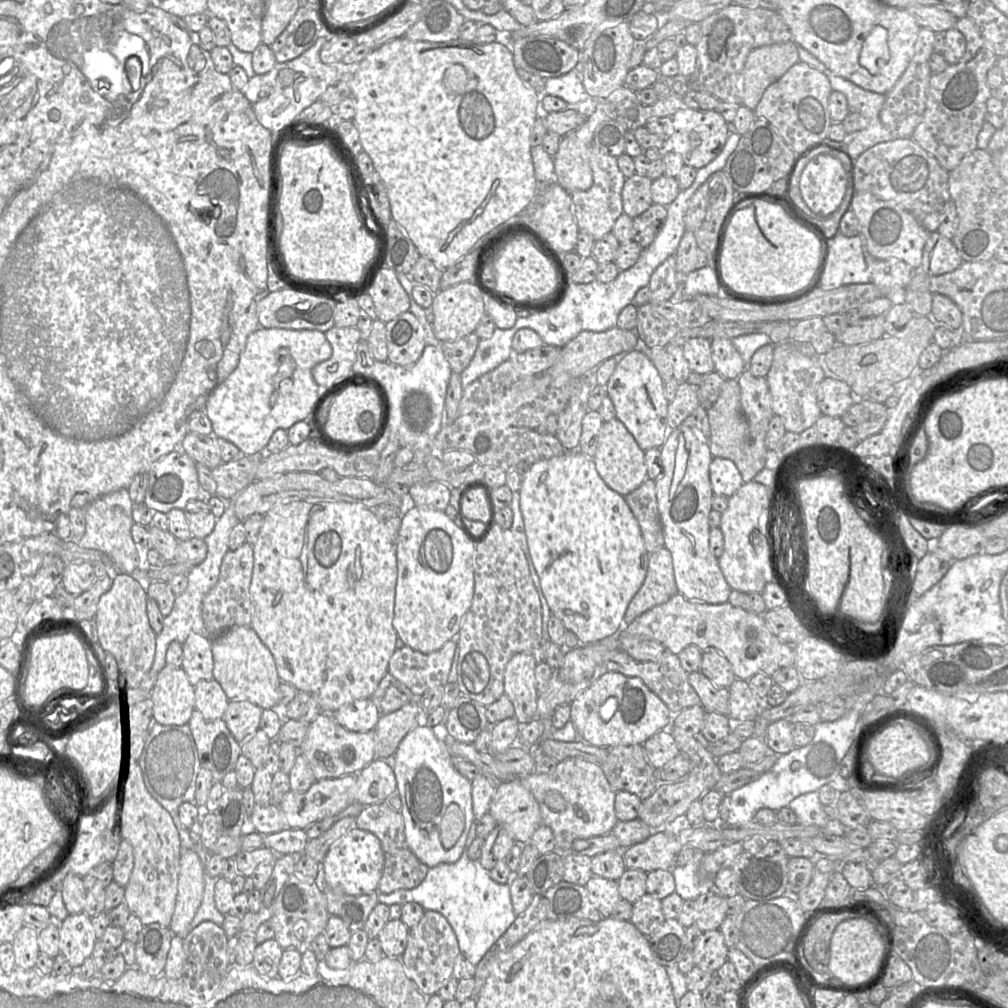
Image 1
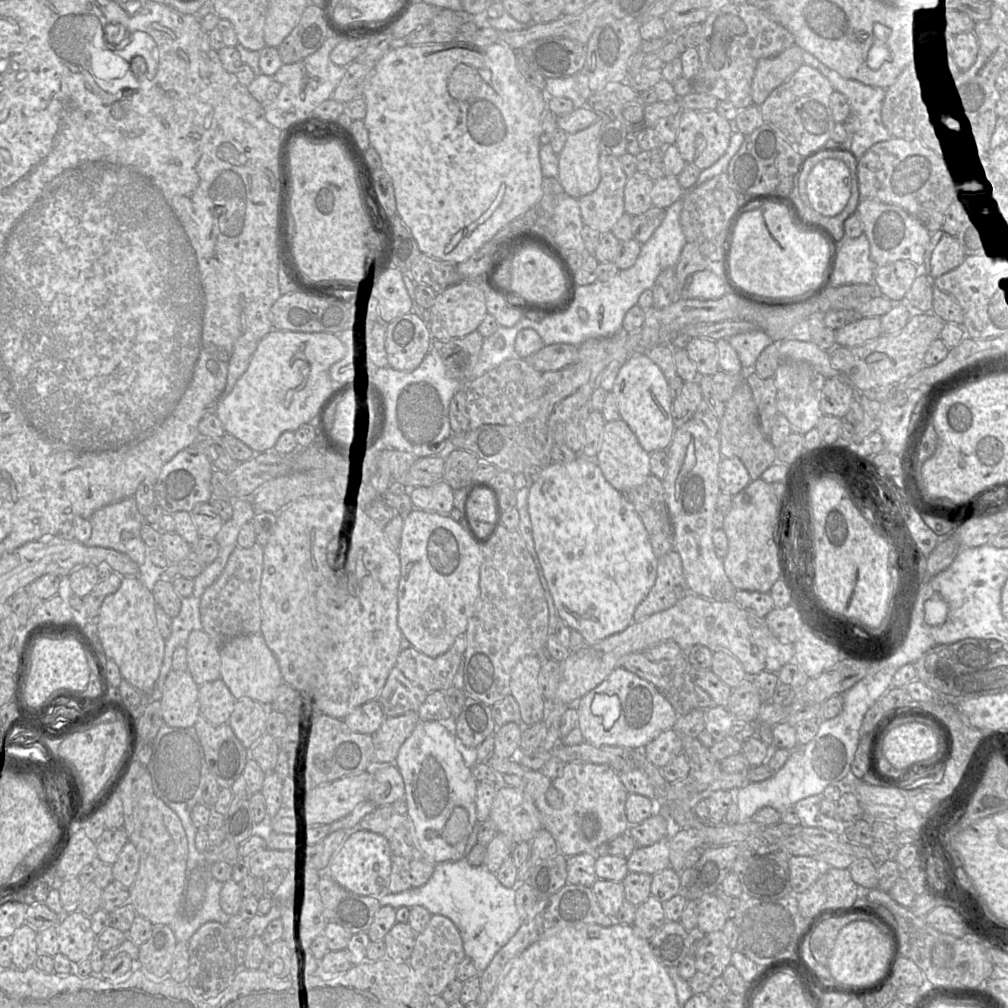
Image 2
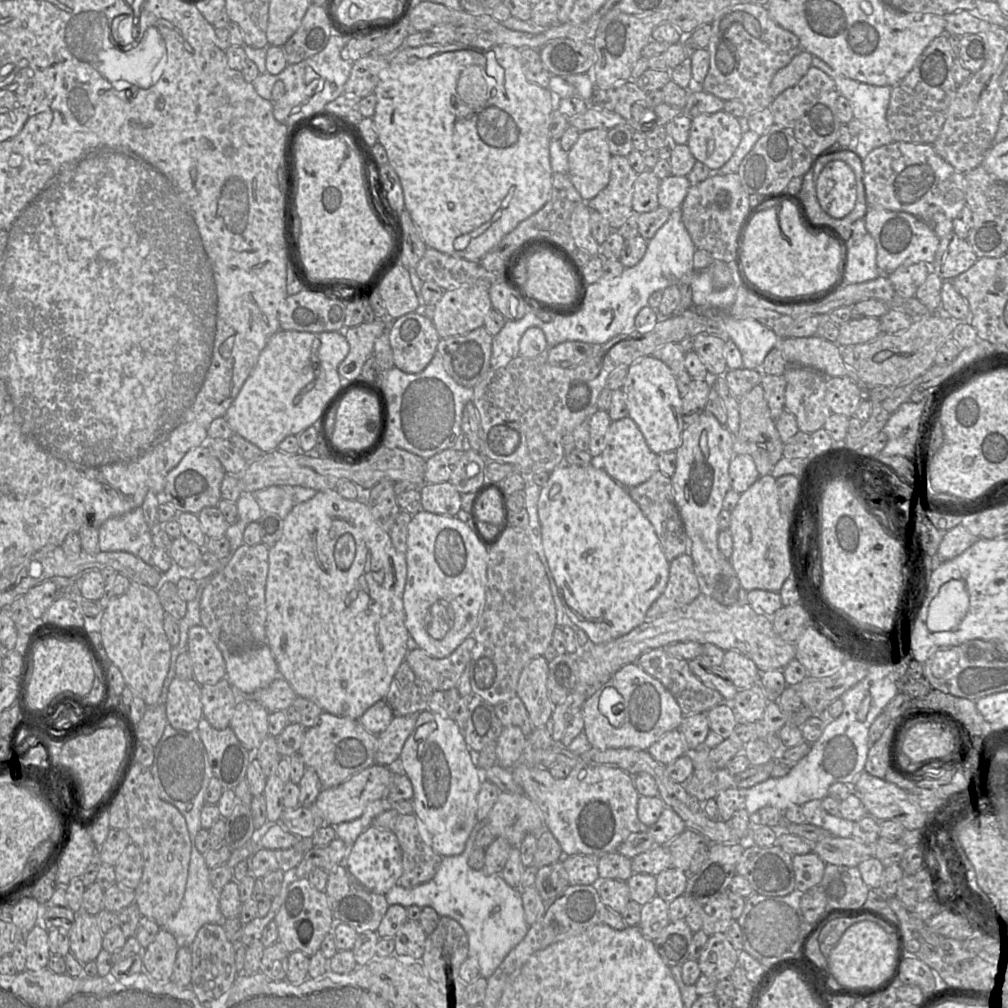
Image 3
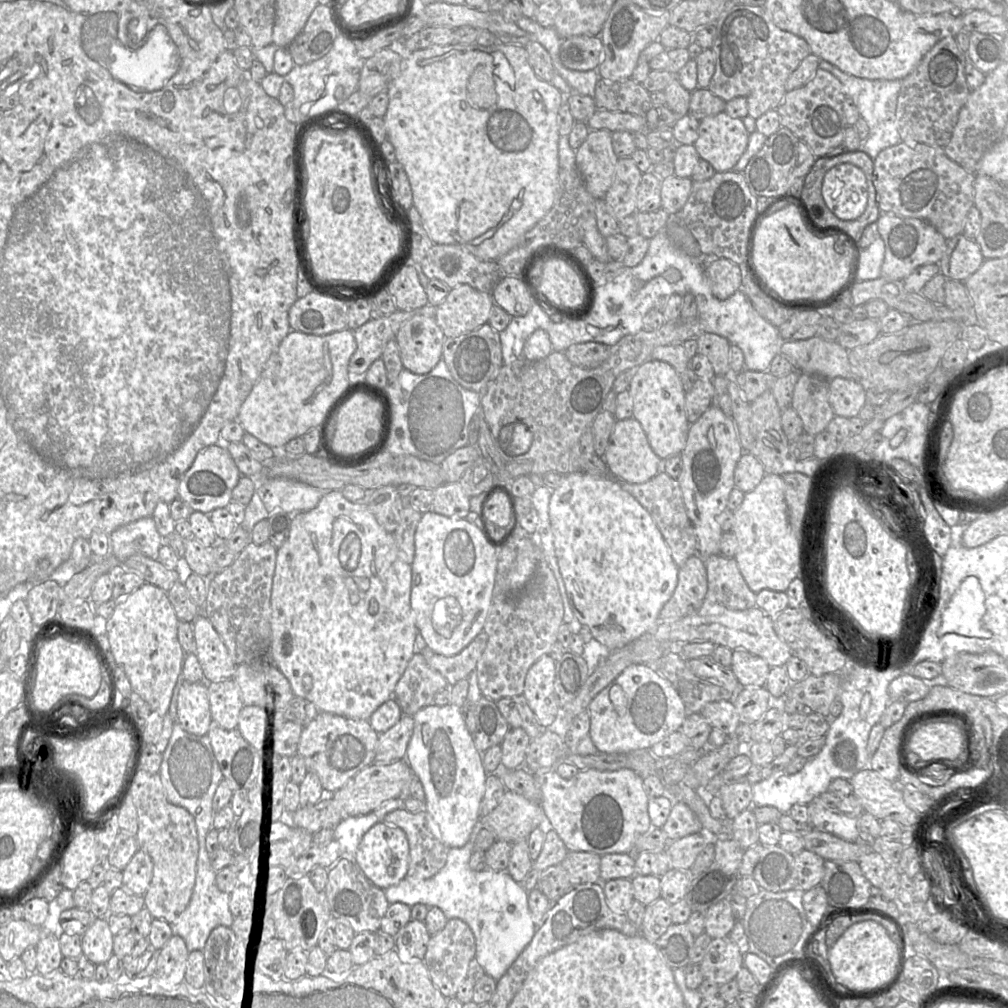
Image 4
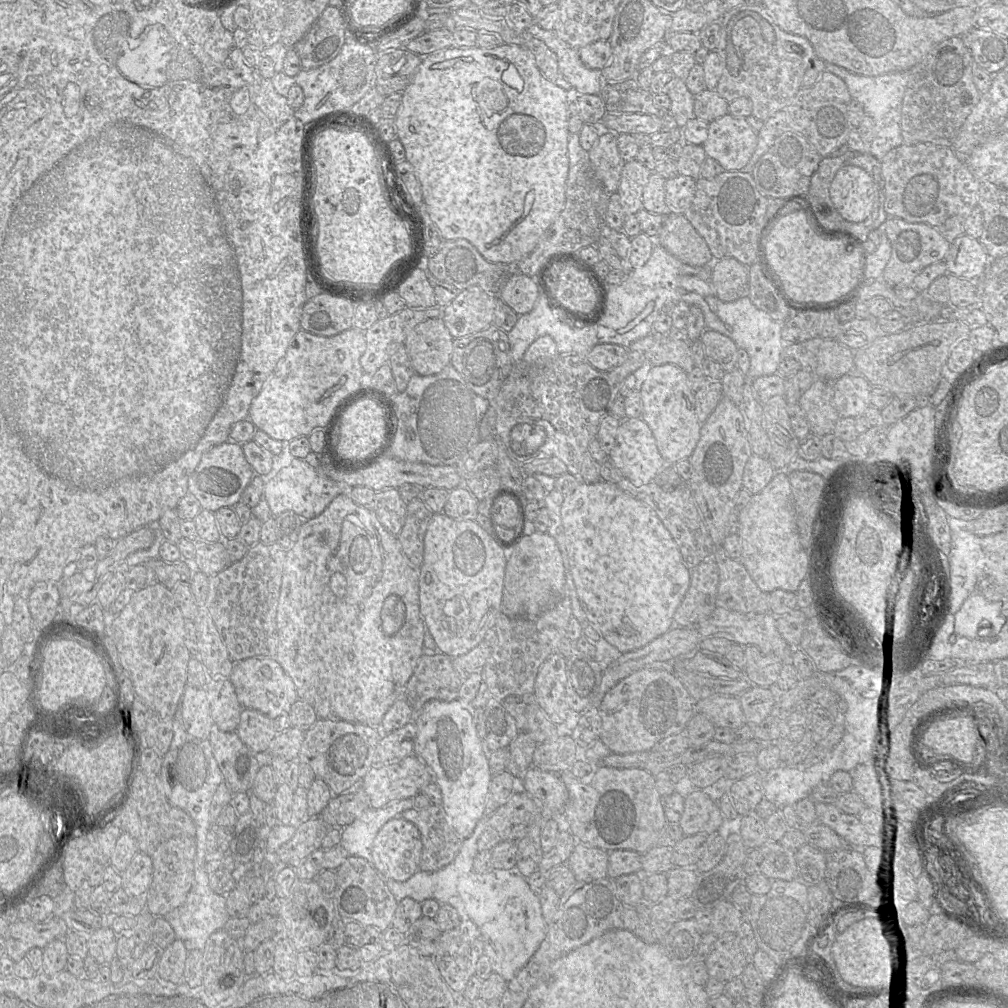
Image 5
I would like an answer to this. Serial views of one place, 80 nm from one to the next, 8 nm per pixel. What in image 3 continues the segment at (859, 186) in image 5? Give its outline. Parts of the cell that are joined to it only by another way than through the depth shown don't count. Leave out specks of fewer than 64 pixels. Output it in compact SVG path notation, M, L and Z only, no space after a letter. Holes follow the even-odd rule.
M830 161L816 181L818 202L829 216L841 219L855 207L856 178L853 169L844 161Z

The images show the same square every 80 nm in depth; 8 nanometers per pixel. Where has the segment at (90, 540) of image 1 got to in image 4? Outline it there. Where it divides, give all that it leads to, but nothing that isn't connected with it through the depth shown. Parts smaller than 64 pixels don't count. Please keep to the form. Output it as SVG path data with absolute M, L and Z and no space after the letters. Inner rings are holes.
M152 517L121 526L109 536L110 554L120 563L135 554L156 560L159 548L163 545L163 536L159 534Z

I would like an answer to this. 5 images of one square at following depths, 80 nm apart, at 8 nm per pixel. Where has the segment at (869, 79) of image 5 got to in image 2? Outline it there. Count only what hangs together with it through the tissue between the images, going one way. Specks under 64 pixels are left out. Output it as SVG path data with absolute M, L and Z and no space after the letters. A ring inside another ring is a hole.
M806 51L803 52L803 62L820 71L830 81L834 90L842 93L847 98L850 105L850 113L859 119L859 130L855 134L850 135L850 140L847 143L855 155L861 158L873 145L888 141L892 138L884 126L881 116L886 89L865 85L859 81L844 78Z

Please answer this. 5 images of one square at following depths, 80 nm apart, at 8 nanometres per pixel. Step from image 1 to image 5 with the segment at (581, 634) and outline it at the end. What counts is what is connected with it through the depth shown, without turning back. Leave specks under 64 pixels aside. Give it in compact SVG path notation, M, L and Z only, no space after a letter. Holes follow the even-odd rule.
M601 480L591 484L581 482L575 490L565 495L561 506L561 520L568 555L569 571L573 579L577 597L587 621L601 636L621 653L625 653L642 648L655 638L669 631L674 622L675 611L690 586L691 570L685 565L680 550L671 533L656 513L648 505L621 490L619 487Z

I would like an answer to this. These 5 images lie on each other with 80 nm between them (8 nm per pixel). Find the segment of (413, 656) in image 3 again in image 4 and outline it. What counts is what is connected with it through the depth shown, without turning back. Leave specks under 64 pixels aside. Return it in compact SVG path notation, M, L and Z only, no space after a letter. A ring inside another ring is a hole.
M479 633L461 652L454 656L442 656L432 652L428 648L416 652L422 652L427 664L432 669L438 671L447 680L448 685L452 686L459 680L467 679L468 675L475 670L479 658L486 648L487 639L486 633Z

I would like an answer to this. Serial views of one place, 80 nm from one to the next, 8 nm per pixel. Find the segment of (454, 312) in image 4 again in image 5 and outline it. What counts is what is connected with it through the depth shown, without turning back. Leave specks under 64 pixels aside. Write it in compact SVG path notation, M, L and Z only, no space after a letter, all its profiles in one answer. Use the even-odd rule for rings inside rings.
M478 286L466 288L444 307L442 320L453 338L463 338L493 324L495 299Z

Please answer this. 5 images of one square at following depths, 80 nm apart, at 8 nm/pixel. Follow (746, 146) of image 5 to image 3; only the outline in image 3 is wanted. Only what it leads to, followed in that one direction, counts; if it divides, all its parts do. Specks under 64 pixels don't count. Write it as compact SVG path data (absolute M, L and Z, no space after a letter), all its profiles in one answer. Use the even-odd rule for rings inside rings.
M725 112L691 117L686 145L696 161L719 170L733 156L743 135L738 118Z

